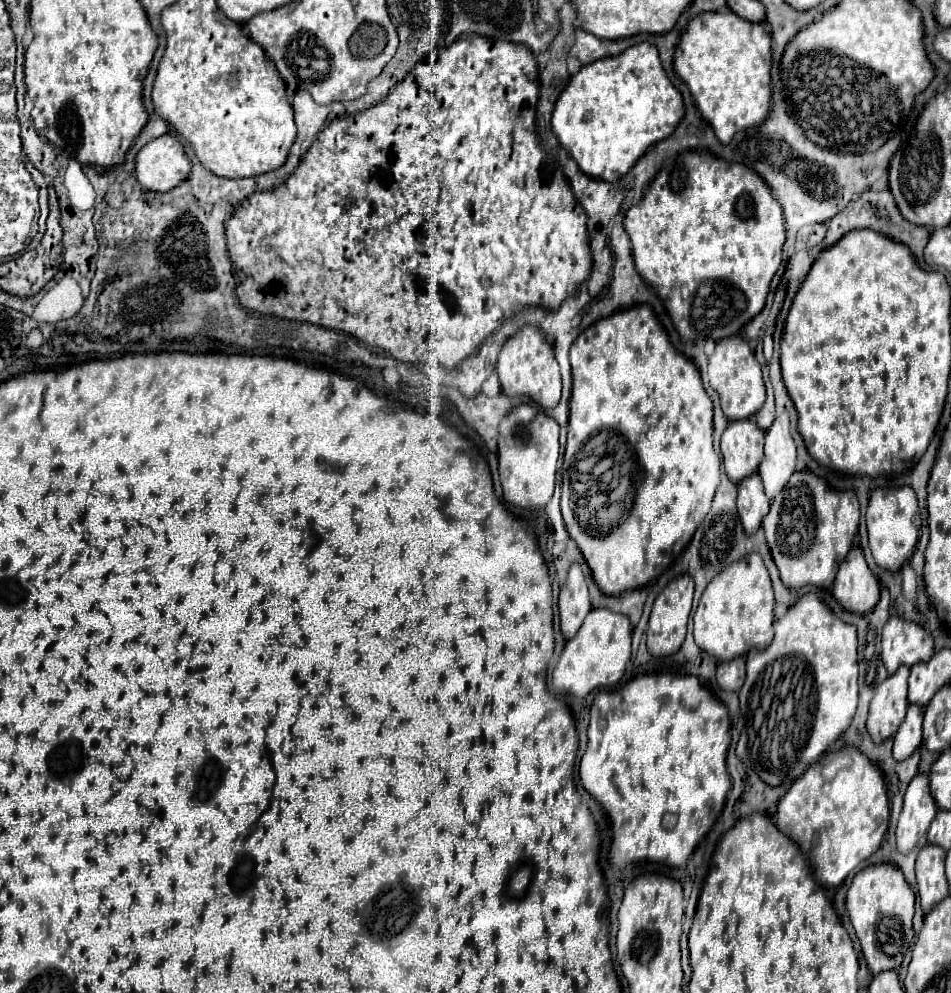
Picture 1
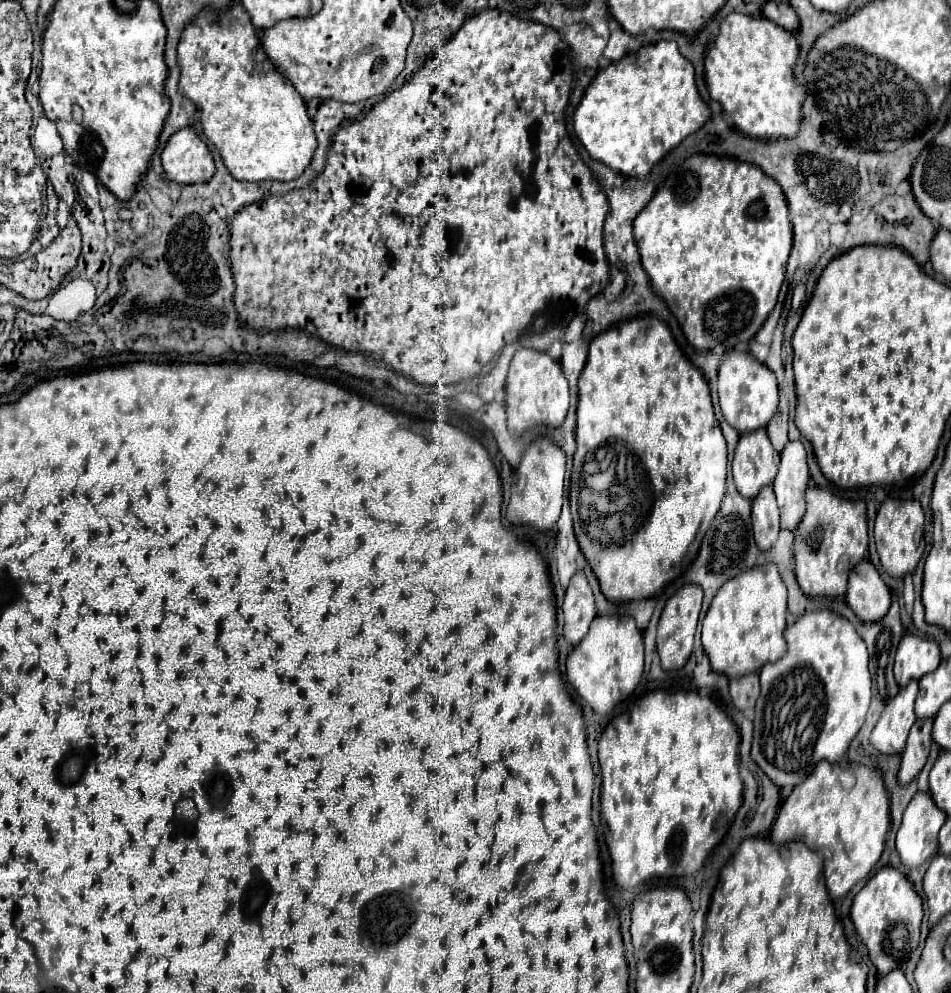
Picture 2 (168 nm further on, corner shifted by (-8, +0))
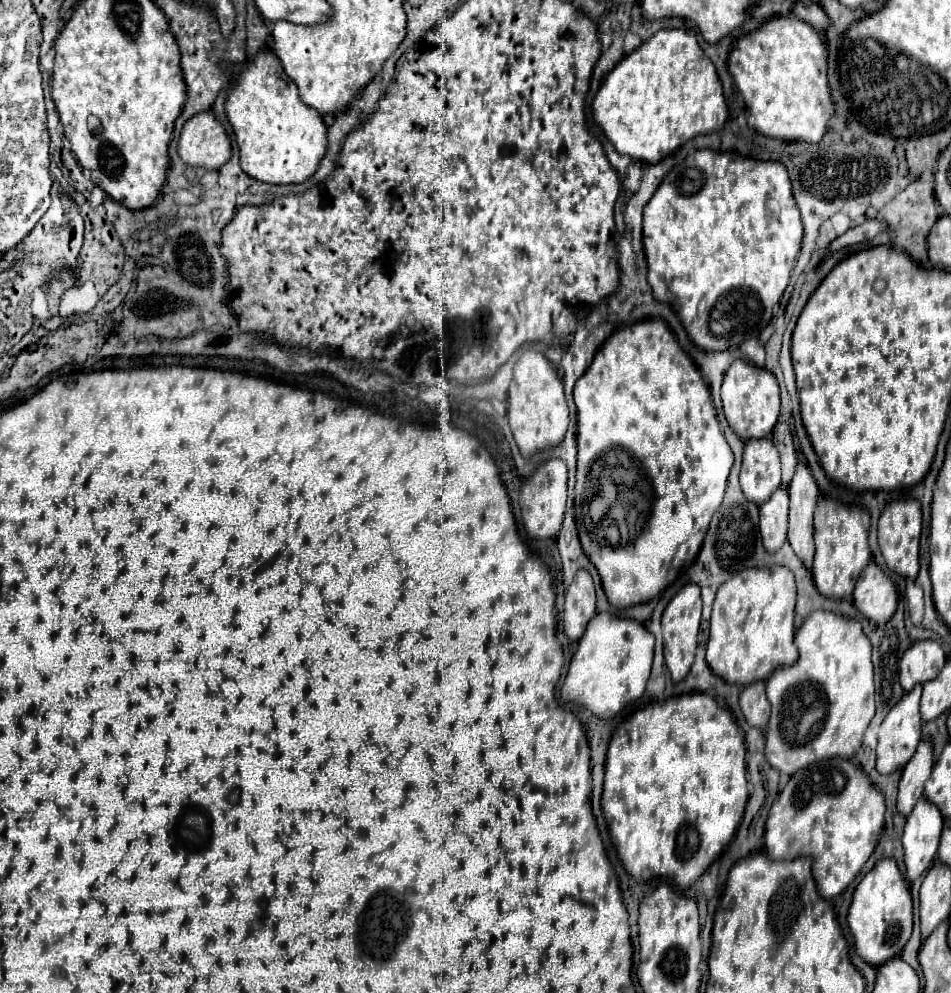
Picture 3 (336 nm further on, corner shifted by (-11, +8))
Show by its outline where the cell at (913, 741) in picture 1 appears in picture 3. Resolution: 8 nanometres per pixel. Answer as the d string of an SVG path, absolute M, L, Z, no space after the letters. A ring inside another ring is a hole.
M923 737L901 773L897 797L897 809L901 815L909 815L917 799L923 795L923 785L931 773L931 767L933 767L933 743L929 737Z

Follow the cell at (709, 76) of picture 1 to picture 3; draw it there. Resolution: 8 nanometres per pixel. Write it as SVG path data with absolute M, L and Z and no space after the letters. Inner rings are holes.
M793 15L771 17L771 21L765 21L759 29L733 43L727 69L745 101L745 107L749 109L749 127L757 129L765 137L783 141L819 143L823 139L827 133L827 123L833 115L833 103L827 87L827 47L825 39L809 23Z

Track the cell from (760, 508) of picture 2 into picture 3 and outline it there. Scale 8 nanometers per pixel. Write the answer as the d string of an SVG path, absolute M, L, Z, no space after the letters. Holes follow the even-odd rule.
M783 485L759 505L759 531L769 553L775 553L787 539L787 509L789 497Z

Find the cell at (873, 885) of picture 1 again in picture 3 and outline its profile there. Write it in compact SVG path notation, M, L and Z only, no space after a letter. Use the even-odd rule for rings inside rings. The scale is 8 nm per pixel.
M893 859L879 861L857 885L849 909L849 929L855 937L855 951L873 967L901 955L913 929L913 903L909 885L905 883Z

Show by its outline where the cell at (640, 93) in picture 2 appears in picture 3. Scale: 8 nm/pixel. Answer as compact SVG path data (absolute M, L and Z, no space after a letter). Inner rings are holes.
M665 29L615 65L593 99L591 117L619 153L659 163L687 139L721 129L727 103L715 67L697 45L695 33Z

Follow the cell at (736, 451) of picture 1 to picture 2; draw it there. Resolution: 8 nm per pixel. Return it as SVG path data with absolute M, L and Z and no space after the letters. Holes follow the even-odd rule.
M764 429L740 435L732 461L732 475L738 493L746 499L754 499L764 487L772 485L776 471L776 451L772 449Z

